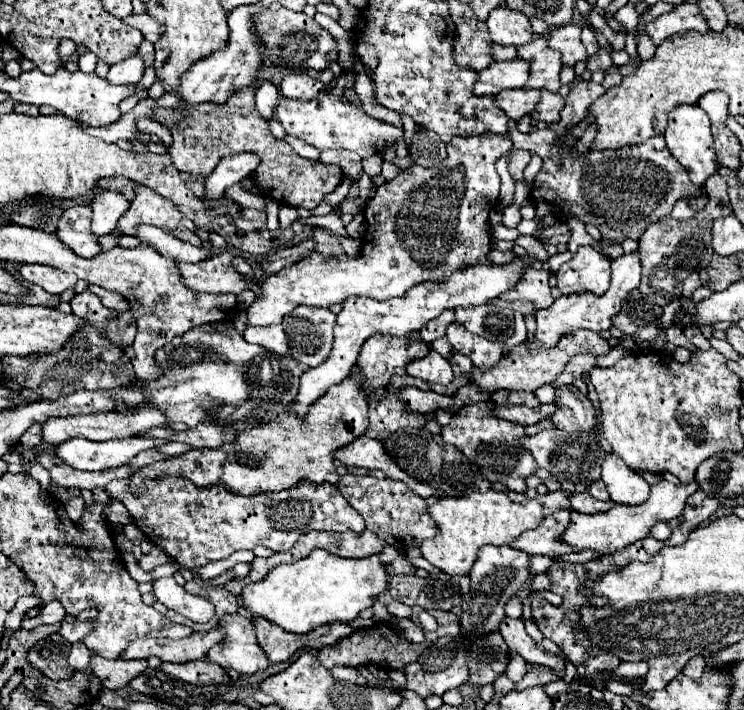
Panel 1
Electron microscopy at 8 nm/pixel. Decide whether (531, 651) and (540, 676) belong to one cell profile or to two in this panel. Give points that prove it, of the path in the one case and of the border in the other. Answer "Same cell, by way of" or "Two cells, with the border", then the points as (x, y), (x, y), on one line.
Two cells, with the border (536, 667), (548, 668), (549, 670), (552, 670), (554, 673), (559, 675)

